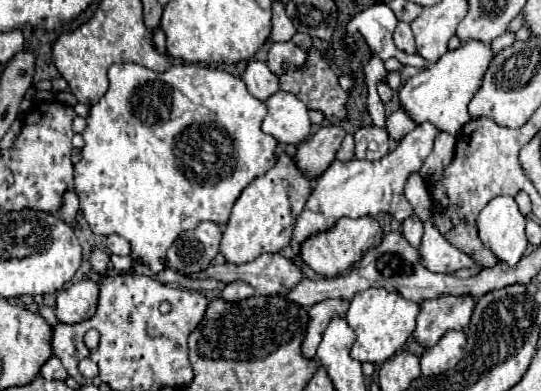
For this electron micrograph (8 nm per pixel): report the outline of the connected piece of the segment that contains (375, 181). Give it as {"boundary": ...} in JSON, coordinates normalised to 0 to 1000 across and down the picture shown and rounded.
{"boundary":[[[791,309],[780,320],[769,320],[765,335],[743,350],[743,361],[732,371],[728,386],[713,391],[699,412],[677,412],[677,407],[647,407],[647,412],[614,412],[614,422],[595,442],[595,453],[584,458],[573,509],[562,524],[558,550],[551,555],[543,575],[543,606],[540,606],[540,637],[551,652],[555,627],[562,611],[569,611],[580,596],[603,591],[614,581],[628,555],[651,550],[651,560],[673,555],[673,550],[699,550],[717,545],[732,555],[736,565],[747,565],[750,555],[765,550],[762,524],[747,504],[747,473],[762,442],[773,442],[784,407],[799,391],[810,325],[795,320]]]}

